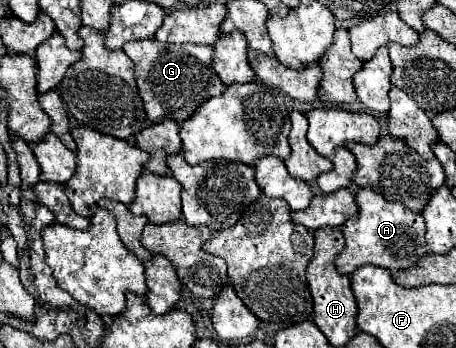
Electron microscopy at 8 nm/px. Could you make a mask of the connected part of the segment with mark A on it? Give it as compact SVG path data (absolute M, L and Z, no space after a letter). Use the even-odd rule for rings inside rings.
M360 188L356 192L356 206L358 216L352 216L342 226L346 244L334 262L340 274L348 276L362 264L374 264L386 270L410 268L412 264L416 264L416 260L428 254L428 246L424 240L426 224L422 220L422 214L404 208L404 204L400 202L384 200L384 196L376 194L372 188Z

